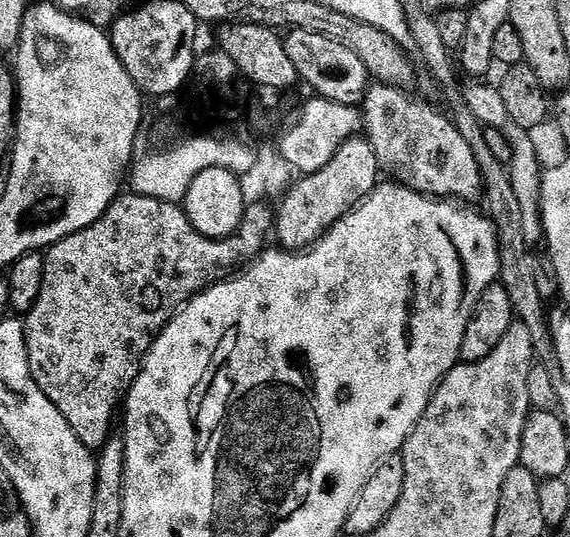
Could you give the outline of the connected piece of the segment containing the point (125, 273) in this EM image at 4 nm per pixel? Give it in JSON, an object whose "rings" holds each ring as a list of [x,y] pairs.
{"rings":[[[129,191],[118,196],[91,227],[63,238],[45,253],[43,287],[35,307],[23,321],[29,366],[35,383],[45,392],[47,399],[59,407],[67,423],[71,423],[75,435],[88,449],[100,450],[114,432],[113,416],[116,413],[118,416],[123,398],[128,394],[134,379],[141,374],[143,358],[152,347],[155,335],[169,324],[173,314],[185,302],[206,288],[205,277],[216,282],[222,275],[236,270],[241,261],[238,249],[246,249],[235,235],[231,245],[225,242],[225,247],[217,251],[217,259],[219,255],[225,257],[223,265],[217,267],[218,271],[215,271],[215,263],[209,261],[189,263],[187,267],[187,249],[141,249],[143,241],[155,239],[151,229],[159,229],[159,225],[163,229],[163,221],[175,221],[175,215],[180,209],[180,204],[161,202]]]}

